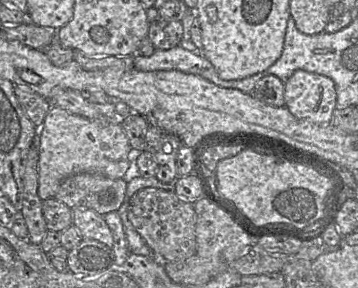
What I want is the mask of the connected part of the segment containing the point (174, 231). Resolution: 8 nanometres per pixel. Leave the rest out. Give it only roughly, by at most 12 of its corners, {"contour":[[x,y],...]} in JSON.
{"contour":[[147,187],[128,219],[160,265],[196,252],[194,205]]}

